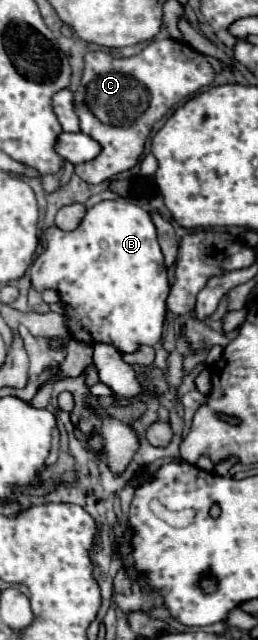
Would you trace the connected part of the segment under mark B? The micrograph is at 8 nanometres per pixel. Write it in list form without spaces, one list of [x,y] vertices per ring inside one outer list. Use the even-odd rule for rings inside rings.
[[[128,198],[101,201],[86,212],[82,224],[76,230],[64,232],[52,226],[44,232],[44,238],[46,250],[36,258],[30,268],[32,286],[40,292],[44,288],[52,288],[60,294],[60,300],[66,308],[72,338],[82,340],[86,344],[106,342],[118,348],[120,352],[134,352],[140,344],[154,346],[160,340],[170,284],[164,266],[164,256],[156,238],[156,228],[146,210],[142,210]]]

